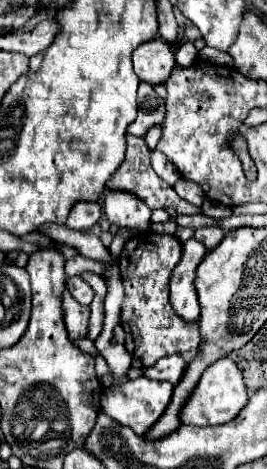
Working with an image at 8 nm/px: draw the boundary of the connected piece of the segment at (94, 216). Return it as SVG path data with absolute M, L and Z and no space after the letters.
M83 202L83 204L77 204L71 210L71 214L67 218L67 226L71 230L89 230L89 228L93 228L99 222L99 218L101 218L99 204Z

